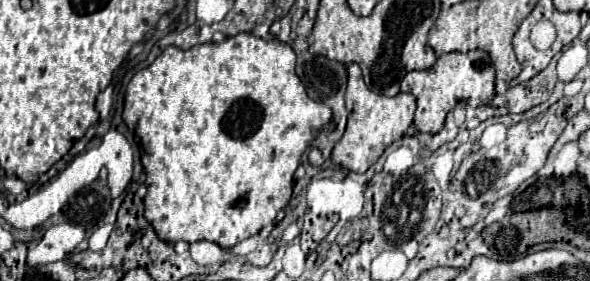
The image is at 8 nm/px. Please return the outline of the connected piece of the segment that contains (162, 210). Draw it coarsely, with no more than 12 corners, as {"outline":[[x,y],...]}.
{"outline":[[168,46],[122,120],[160,240],[276,220],[332,119],[296,54]]}

